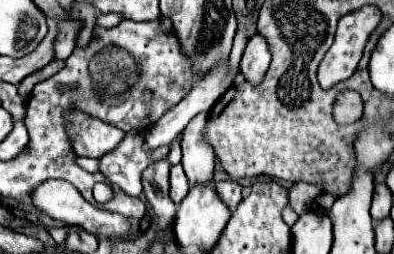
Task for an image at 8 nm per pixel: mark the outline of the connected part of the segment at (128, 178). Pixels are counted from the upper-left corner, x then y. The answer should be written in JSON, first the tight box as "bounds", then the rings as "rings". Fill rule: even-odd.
{"bounds":[99,129,149,197],"rings":[[[131,129],[125,133],[121,143],[99,159],[99,171],[111,185],[117,185],[123,193],[139,197],[141,173],[149,165],[149,155],[143,149],[143,131]]]}

